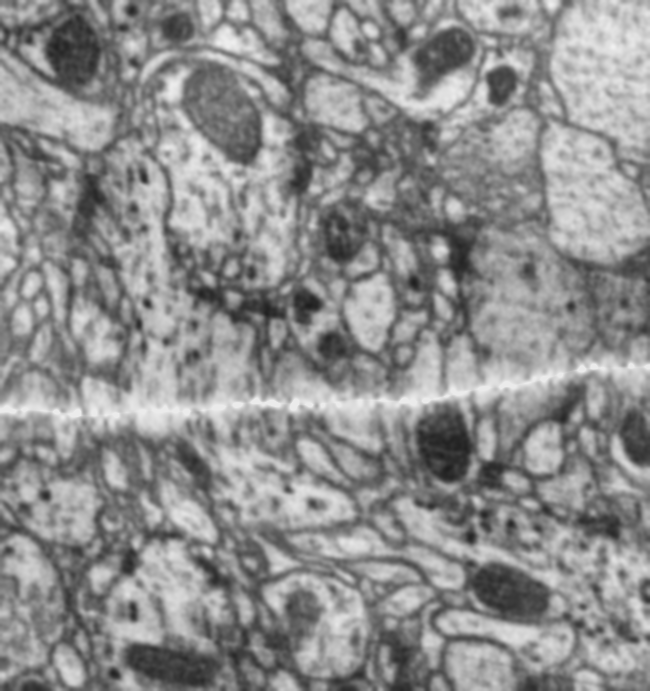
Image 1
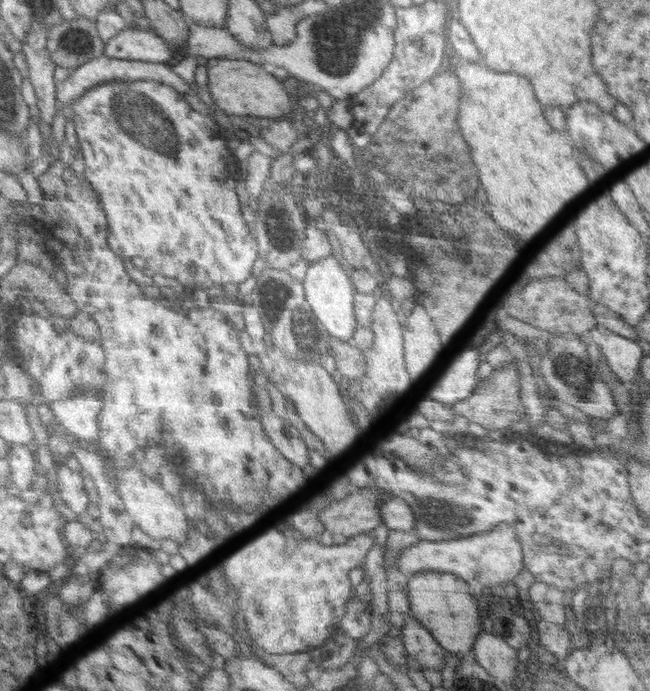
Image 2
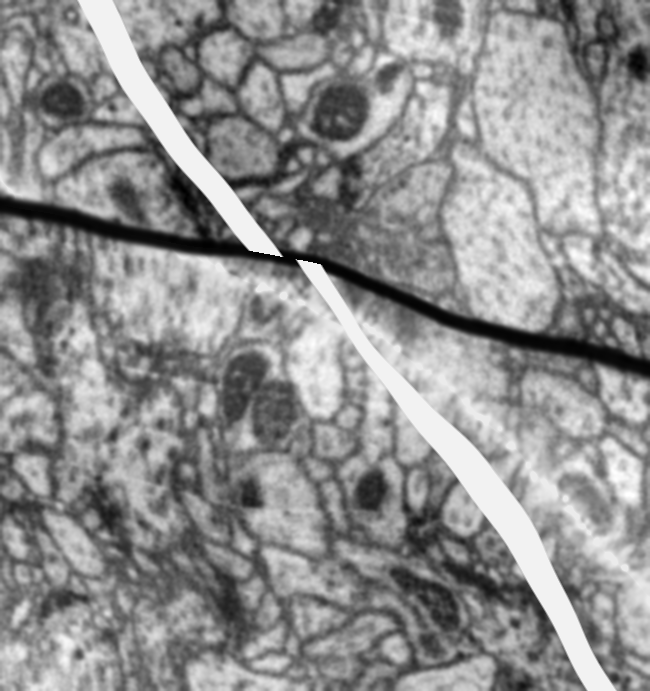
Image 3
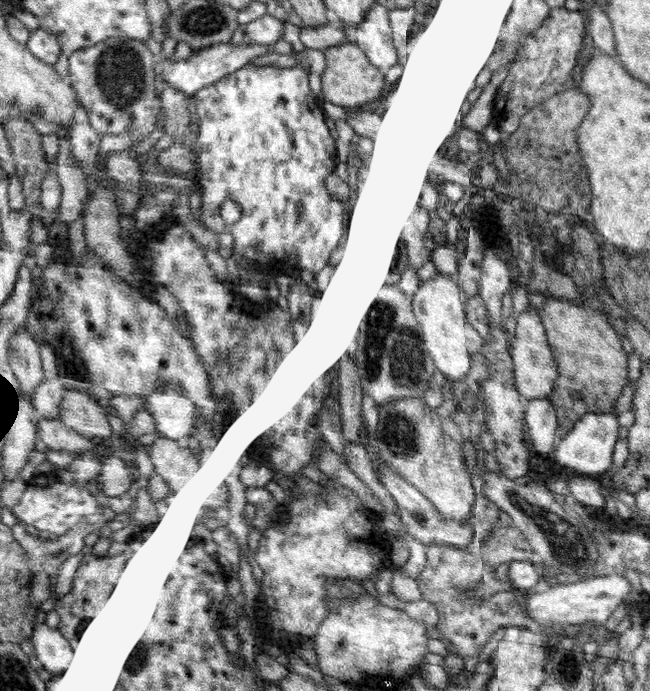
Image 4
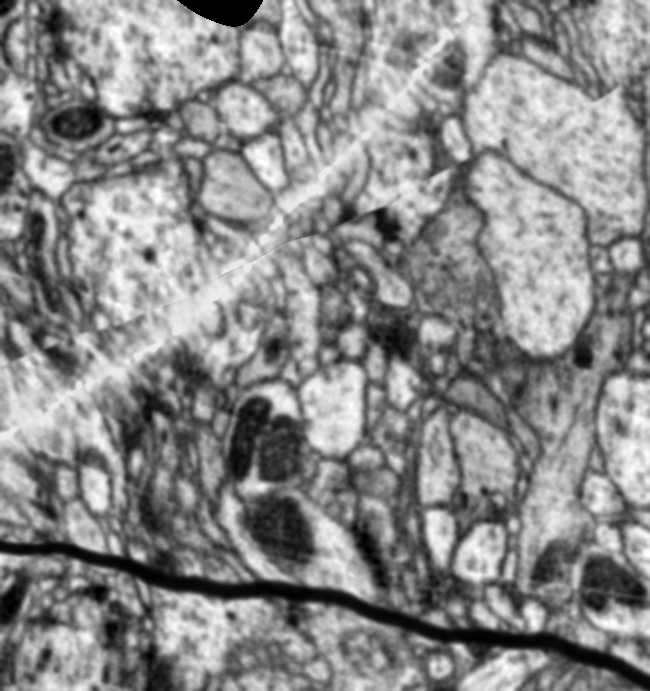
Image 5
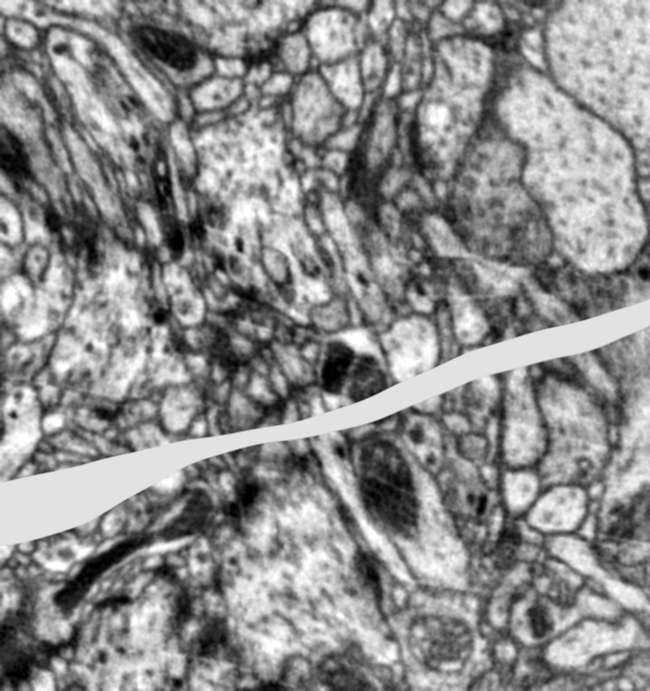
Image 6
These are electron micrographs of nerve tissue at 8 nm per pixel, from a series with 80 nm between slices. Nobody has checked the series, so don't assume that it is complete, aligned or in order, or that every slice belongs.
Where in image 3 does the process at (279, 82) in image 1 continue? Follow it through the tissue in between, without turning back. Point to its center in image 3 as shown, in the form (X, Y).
(69, 147)

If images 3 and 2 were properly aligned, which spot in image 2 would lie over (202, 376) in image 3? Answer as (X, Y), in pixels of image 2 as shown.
(239, 302)

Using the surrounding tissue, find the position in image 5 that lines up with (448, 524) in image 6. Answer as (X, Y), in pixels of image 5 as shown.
(368, 572)

